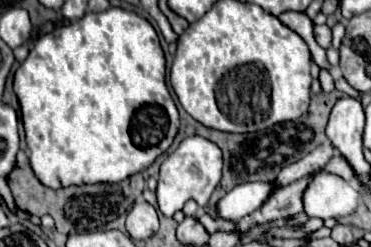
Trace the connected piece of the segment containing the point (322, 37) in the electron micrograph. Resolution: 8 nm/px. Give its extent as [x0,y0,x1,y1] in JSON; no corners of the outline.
[315,26,331,48]

